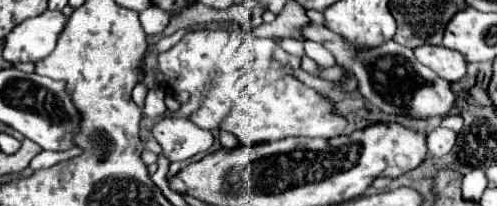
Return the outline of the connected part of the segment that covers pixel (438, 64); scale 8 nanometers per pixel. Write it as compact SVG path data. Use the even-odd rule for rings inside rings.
M423 45L413 49L415 57L419 59L419 63L423 63L425 67L431 67L441 79L447 79L449 83L455 79L461 79L467 71L467 61L463 59L463 55L439 45Z

